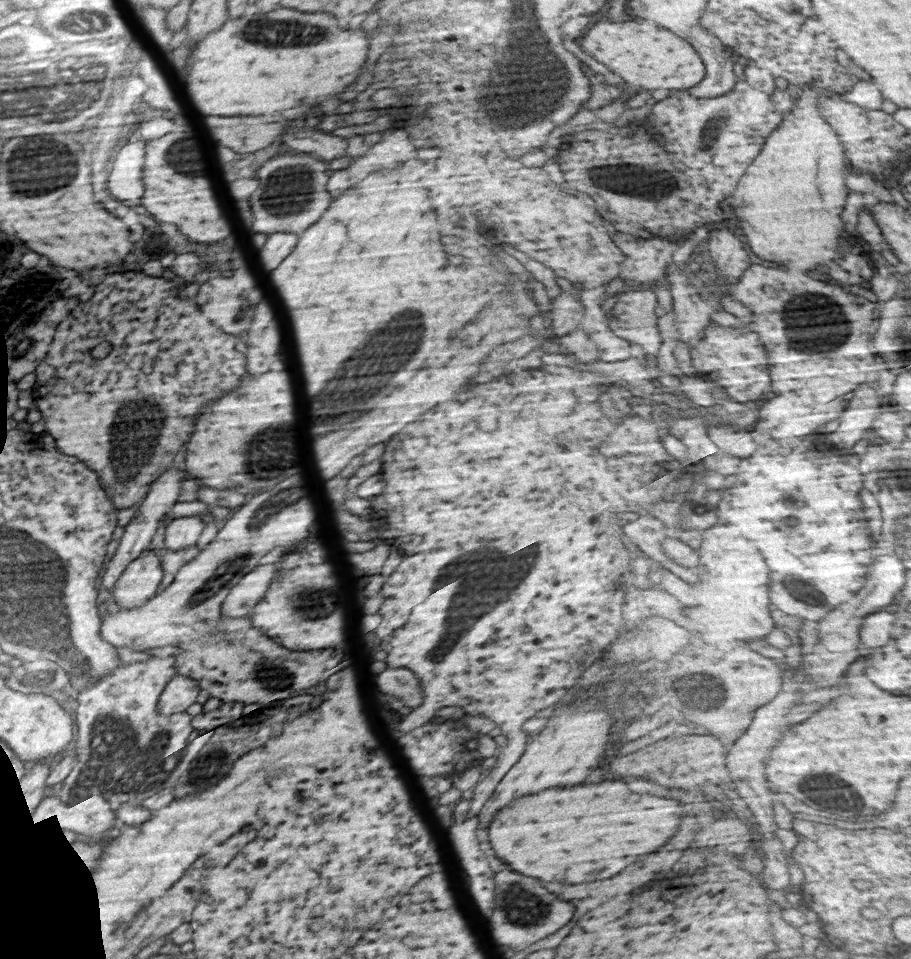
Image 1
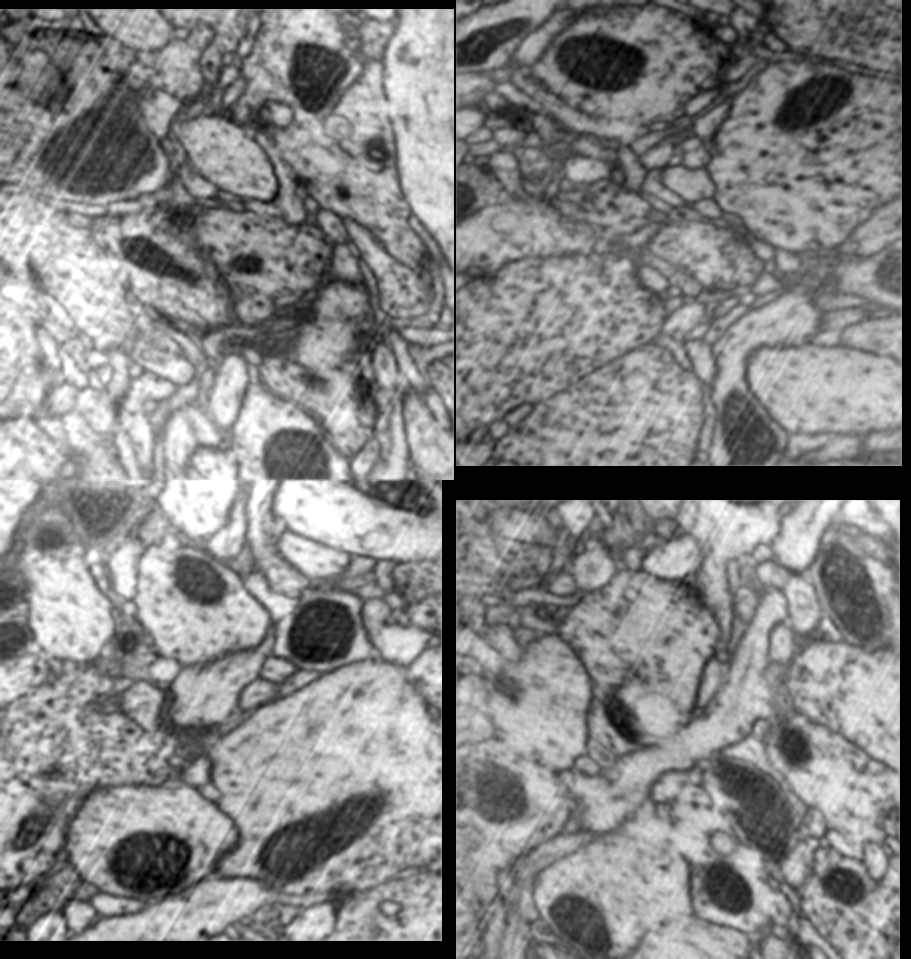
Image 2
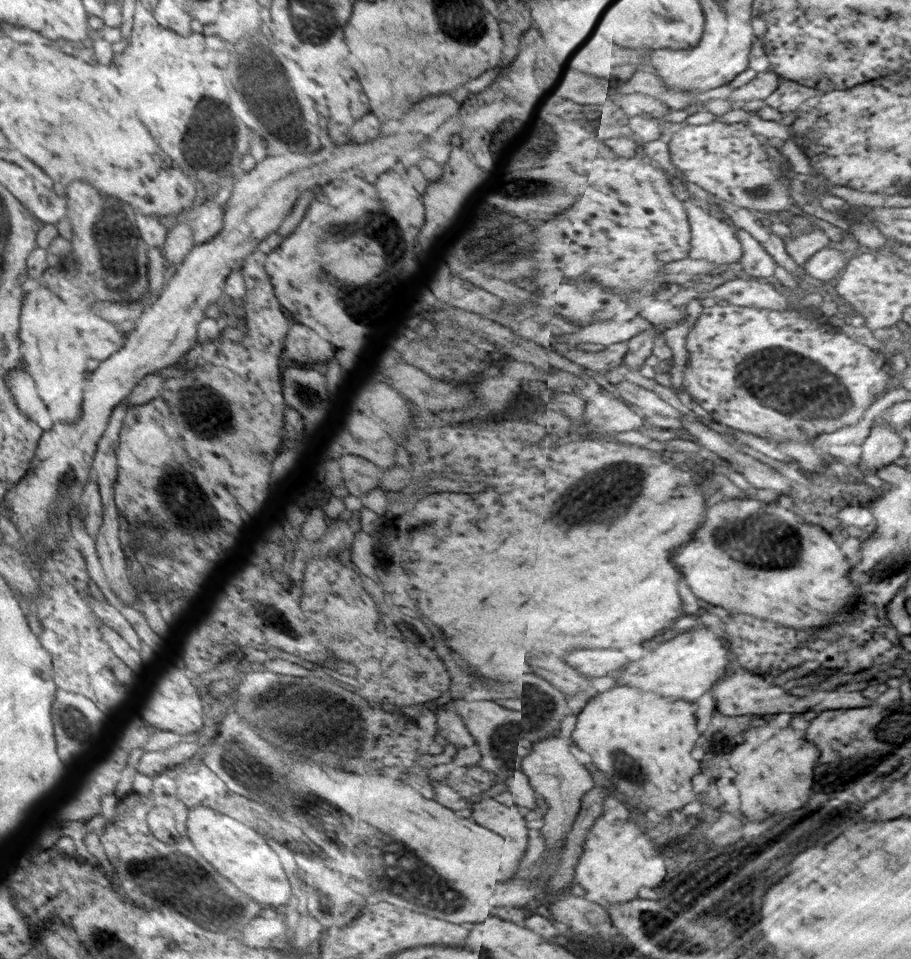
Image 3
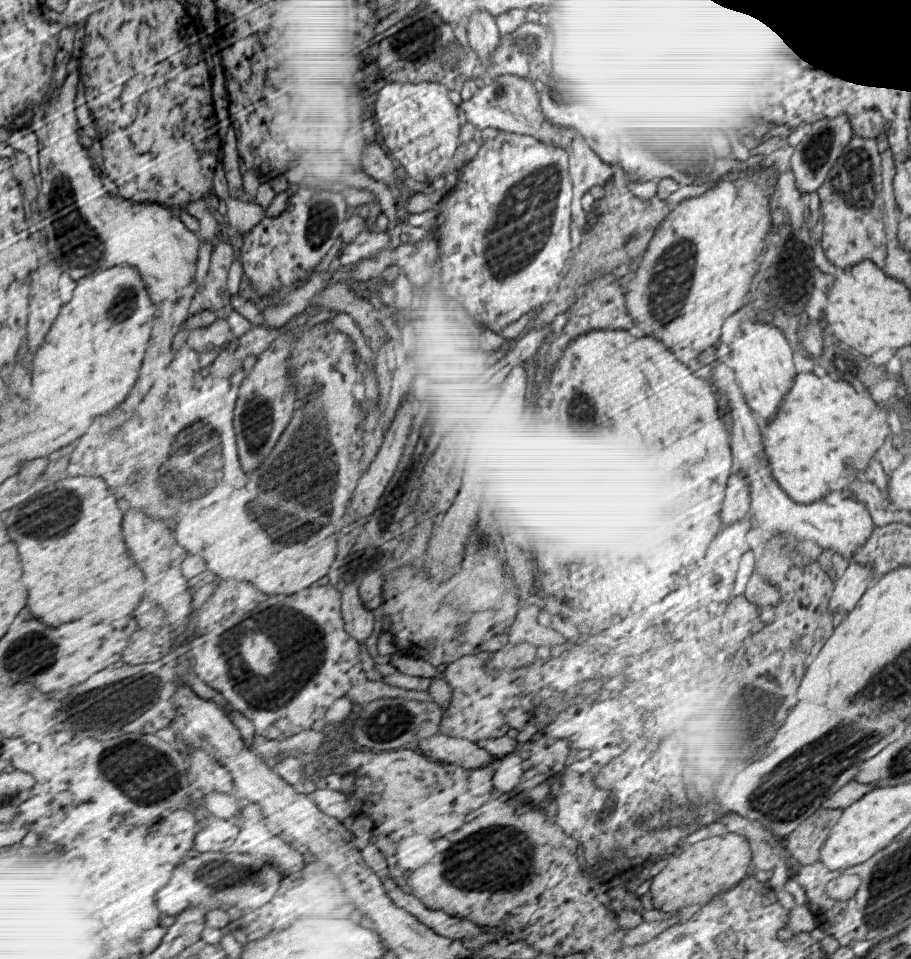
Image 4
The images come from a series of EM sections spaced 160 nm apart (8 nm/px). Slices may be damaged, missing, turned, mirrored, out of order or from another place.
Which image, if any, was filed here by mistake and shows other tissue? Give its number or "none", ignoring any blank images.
none

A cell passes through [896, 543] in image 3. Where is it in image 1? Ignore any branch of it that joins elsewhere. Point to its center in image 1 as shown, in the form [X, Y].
[127, 414]

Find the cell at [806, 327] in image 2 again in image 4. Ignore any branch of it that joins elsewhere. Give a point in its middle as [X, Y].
[88, 229]

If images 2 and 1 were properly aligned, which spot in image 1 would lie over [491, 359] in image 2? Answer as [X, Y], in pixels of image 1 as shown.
[301, 907]

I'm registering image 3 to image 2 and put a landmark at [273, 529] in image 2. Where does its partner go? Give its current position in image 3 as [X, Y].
[557, 829]

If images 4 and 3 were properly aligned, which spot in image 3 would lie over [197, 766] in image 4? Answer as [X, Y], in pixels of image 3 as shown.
[236, 204]

